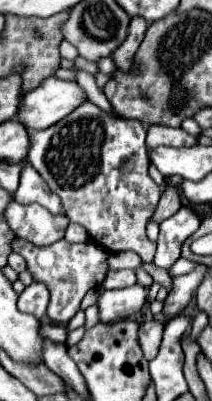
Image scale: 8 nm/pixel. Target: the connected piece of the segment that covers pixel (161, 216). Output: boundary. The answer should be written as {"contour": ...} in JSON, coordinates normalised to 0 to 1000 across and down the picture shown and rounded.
{"contour":[[[825,436],[825,441],[788,441],[778,451],[788,451],[778,476],[769,476],[759,501],[750,501],[750,511],[741,511],[741,521],[712,541],[712,551],[731,551],[731,556],[778,551],[788,541],[807,541],[825,531],[825,521],[854,516],[854,486],[844,486],[844,471],[835,471],[835,456],[854,451],[854,441]]]}

